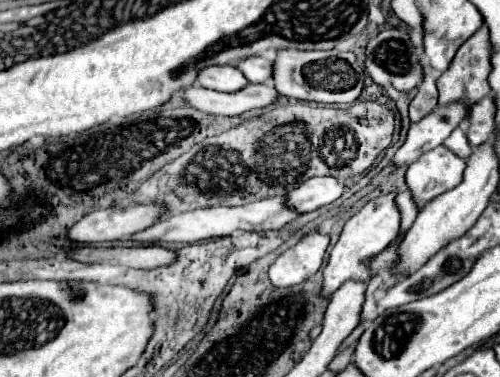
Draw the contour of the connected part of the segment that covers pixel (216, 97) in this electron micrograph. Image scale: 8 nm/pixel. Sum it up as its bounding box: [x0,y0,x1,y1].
[184,85,280,115]

